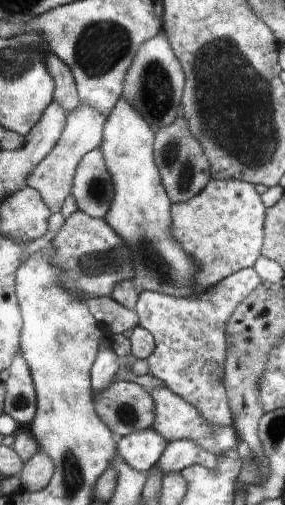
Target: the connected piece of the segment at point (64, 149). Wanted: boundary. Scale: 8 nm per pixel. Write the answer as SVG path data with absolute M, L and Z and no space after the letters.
M82 103L81 108L69 114L62 139L37 170L29 177L31 187L38 189L53 212L62 212L67 199L73 194L76 174L85 155L101 148L108 116L90 104Z

